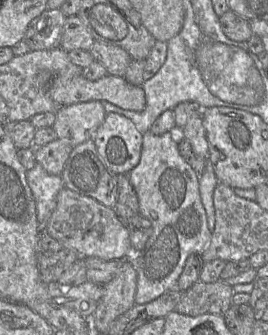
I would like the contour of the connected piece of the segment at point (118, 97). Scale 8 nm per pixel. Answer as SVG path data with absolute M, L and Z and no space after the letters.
M106 74L96 81L90 81L83 75L75 77L56 76L52 79L49 94L53 101L59 105L71 105L88 101L107 101L121 109L130 111L143 111L146 105L144 90L141 86L128 83L123 77Z

